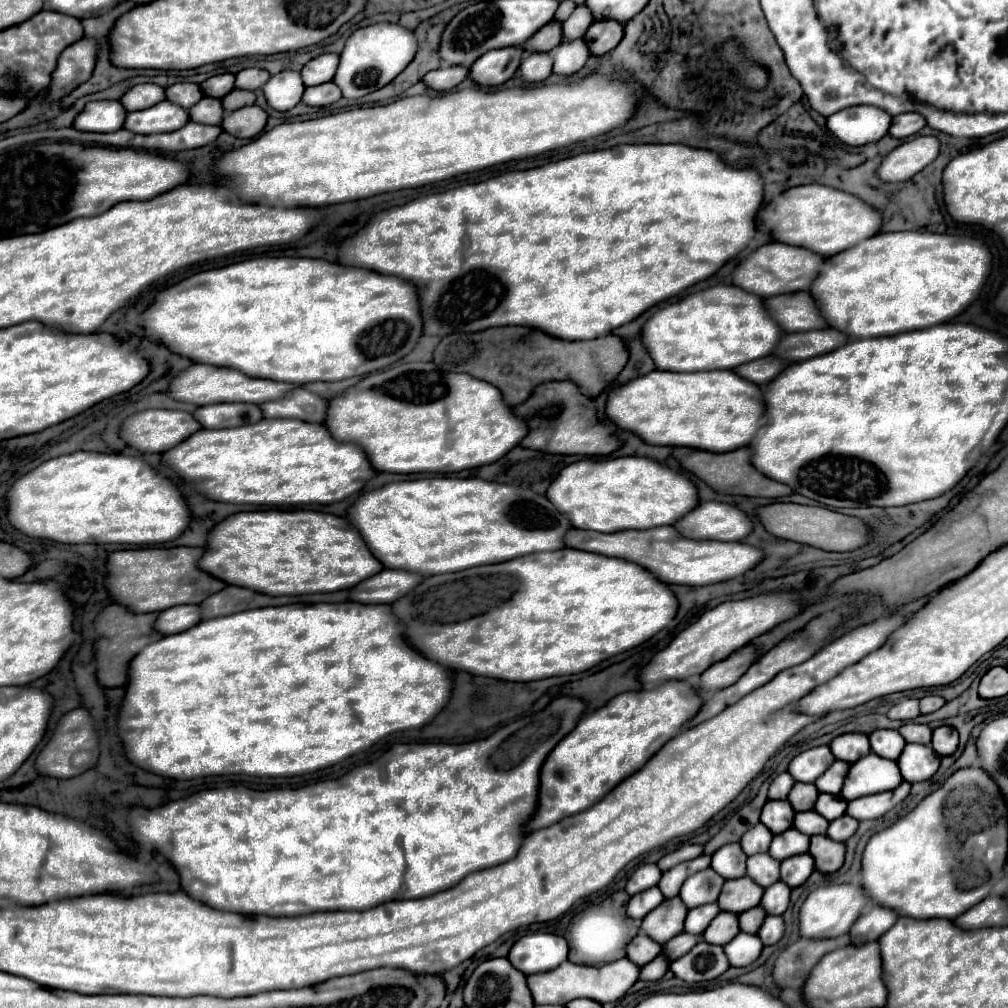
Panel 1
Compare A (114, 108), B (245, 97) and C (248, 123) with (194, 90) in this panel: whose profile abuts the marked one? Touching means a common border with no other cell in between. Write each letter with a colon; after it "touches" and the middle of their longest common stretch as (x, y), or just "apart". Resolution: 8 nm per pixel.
A: apart
B: apart
C: apart

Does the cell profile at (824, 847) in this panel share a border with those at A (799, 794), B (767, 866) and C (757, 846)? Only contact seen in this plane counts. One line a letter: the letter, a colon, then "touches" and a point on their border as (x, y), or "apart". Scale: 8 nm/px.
A: apart
B: apart
C: apart

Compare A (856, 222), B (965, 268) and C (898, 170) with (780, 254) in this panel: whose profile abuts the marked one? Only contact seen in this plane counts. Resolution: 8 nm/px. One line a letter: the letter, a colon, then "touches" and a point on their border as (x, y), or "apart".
A: touches (802, 246)
B: touches (817, 274)
C: apart

